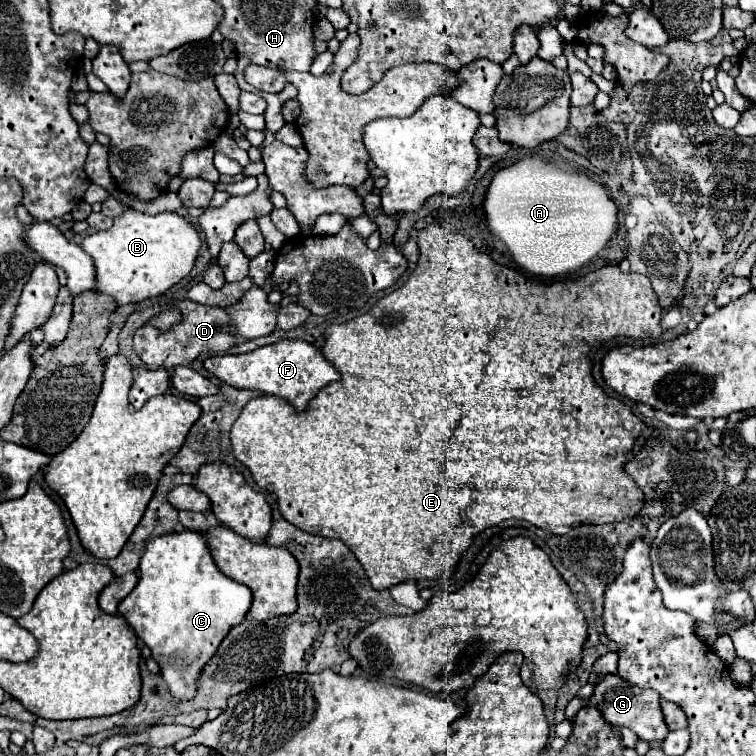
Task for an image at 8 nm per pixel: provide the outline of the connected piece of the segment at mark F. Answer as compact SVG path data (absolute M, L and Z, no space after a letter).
M280 340L276 344L260 346L252 352L244 352L244 354L210 356L204 360L204 368L224 384L230 384L234 388L258 390L268 396L284 398L296 410L304 410L306 404L314 398L314 394L322 386L340 378L340 374L324 358L324 354L316 346L312 346L304 340Z

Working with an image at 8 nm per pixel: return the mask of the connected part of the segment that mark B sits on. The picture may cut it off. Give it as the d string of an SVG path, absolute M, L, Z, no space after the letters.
M126 210L108 230L84 236L82 250L94 258L96 292L108 294L118 306L160 296L180 282L194 266L200 250L198 232L176 212L156 216L138 210Z

